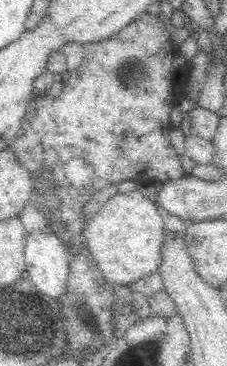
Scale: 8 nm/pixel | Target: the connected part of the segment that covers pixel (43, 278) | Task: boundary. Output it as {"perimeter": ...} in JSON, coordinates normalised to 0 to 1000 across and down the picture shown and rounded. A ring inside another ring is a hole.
{"perimeter":[[[141,623],[115,634],[101,678],[141,781],[167,801],[242,817],[282,801],[295,749],[286,678],[269,661],[194,626]]]}

